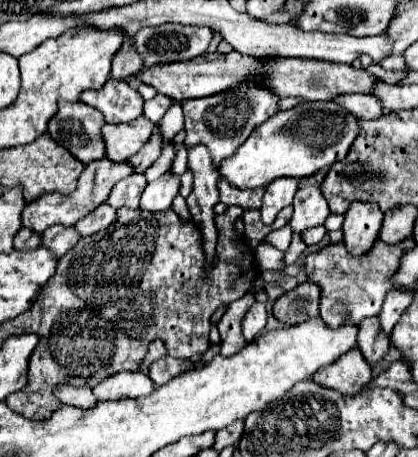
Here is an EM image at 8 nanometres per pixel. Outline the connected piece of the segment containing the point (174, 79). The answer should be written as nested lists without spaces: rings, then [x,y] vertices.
[[[239,52],[231,54],[203,54],[193,60],[177,62],[177,64],[155,64],[151,68],[143,68],[137,74],[137,80],[143,84],[153,86],[157,92],[173,98],[173,100],[189,100],[189,98],[203,98],[215,92],[225,92],[235,88],[237,84],[249,82],[263,82],[265,86],[273,88],[281,98],[283,96],[299,96],[303,100],[335,100],[345,94],[371,94],[381,82],[377,76],[369,74],[367,70],[355,70],[349,64],[329,64],[323,60],[295,60],[295,58],[273,58],[273,60],[259,60],[253,56],[245,56]]]

